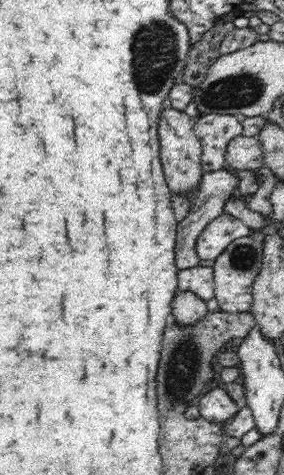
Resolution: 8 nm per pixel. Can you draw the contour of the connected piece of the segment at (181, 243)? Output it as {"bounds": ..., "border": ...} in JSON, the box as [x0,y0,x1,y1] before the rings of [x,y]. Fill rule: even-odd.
{"bounds":[175,169,240,269],"border":[[[219,169],[204,174],[198,188],[199,194],[191,200],[191,212],[187,214],[187,218],[178,222],[175,246],[175,262],[178,269],[190,269],[199,264],[200,258],[196,249],[199,234],[209,225],[209,222],[224,214],[225,204],[227,204],[227,200],[229,200],[239,184],[240,179],[237,176],[237,171],[230,172],[227,169]]]}

